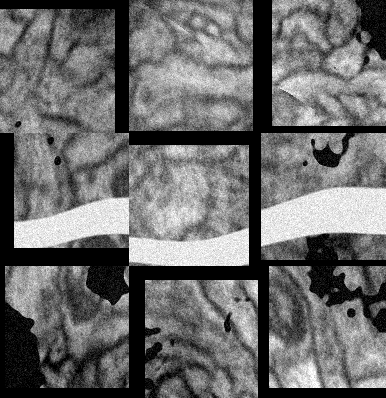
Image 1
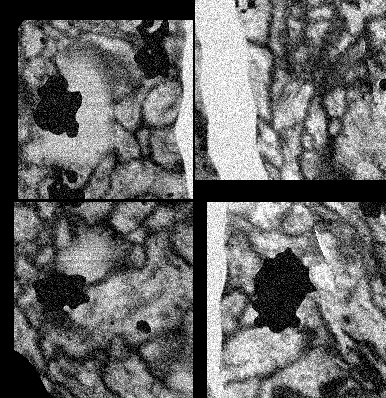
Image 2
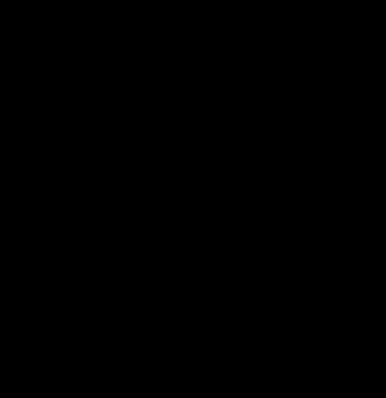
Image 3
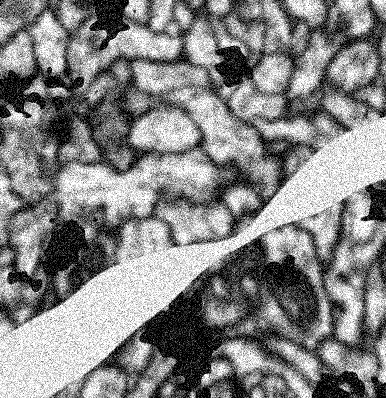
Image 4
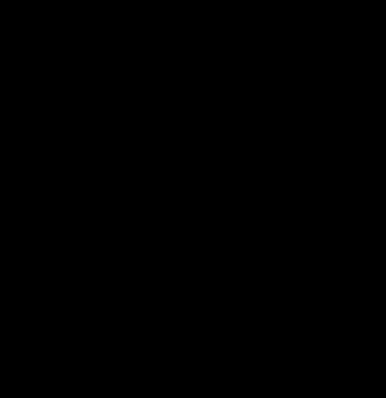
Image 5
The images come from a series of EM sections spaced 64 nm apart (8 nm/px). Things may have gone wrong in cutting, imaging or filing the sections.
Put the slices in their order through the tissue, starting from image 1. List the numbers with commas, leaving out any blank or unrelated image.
1, 2, 4

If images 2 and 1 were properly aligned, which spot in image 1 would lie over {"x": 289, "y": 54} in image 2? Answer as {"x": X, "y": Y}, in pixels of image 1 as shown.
{"x": 194, "y": 304}

